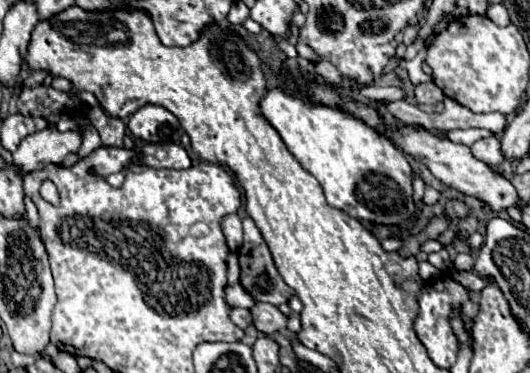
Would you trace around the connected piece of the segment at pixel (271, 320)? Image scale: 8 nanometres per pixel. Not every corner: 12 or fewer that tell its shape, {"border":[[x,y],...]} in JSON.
{"border":[[269,303],[251,307],[255,329],[273,335],[287,317]]}

